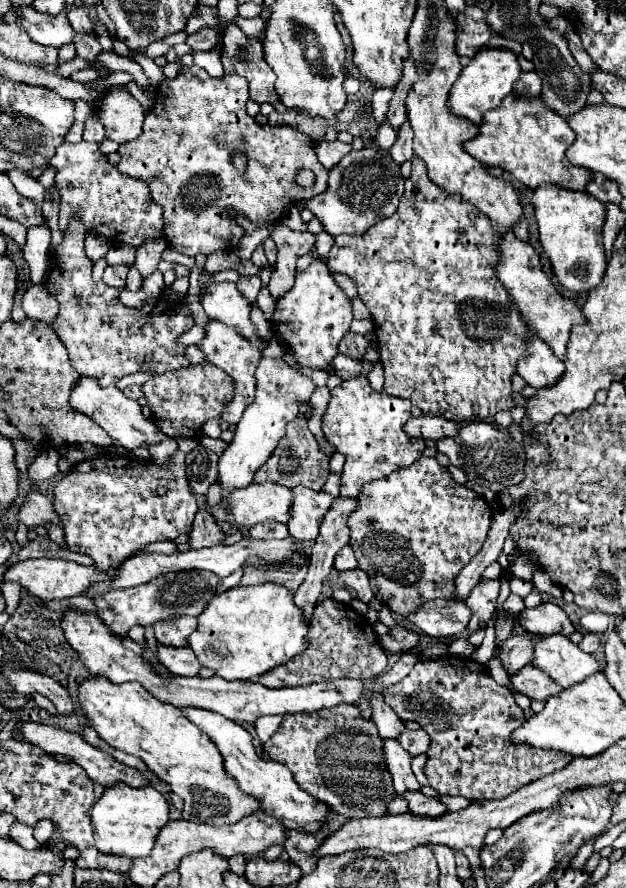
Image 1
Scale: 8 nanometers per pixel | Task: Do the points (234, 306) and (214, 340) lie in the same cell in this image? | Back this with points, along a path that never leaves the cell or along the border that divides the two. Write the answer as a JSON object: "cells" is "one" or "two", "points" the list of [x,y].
{"cells":"two","points":[[212,319],[219,320],[228,326],[236,327],[242,336],[248,338],[256,348],[261,349]]}

